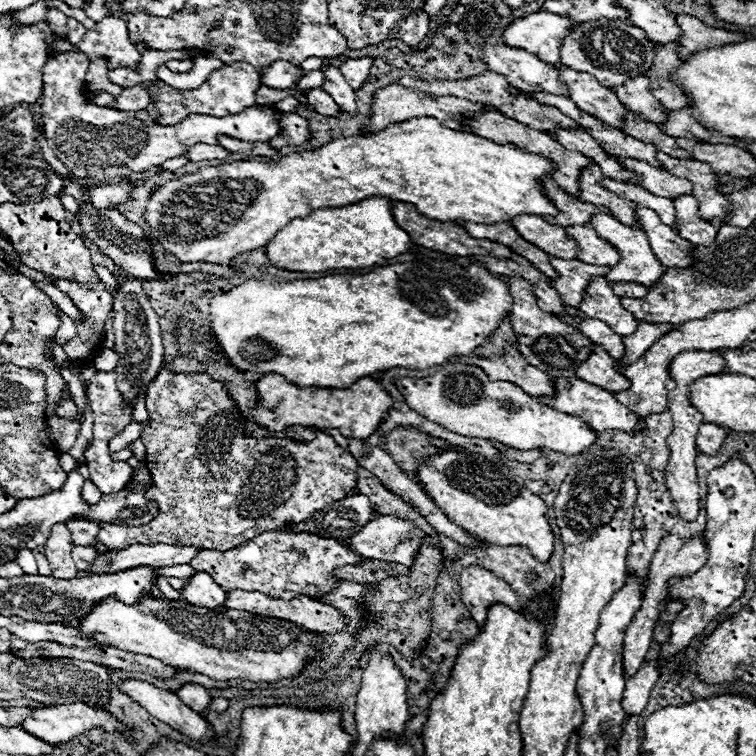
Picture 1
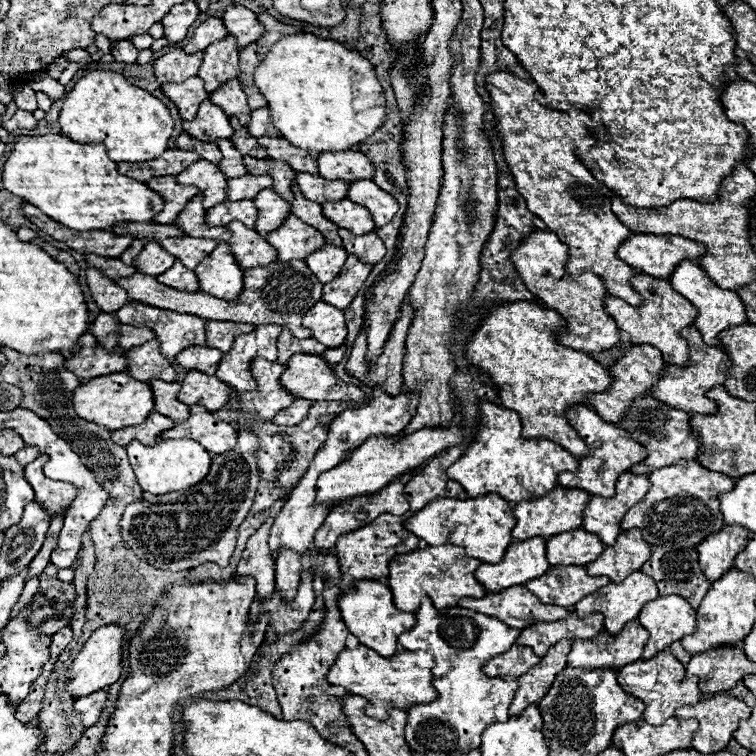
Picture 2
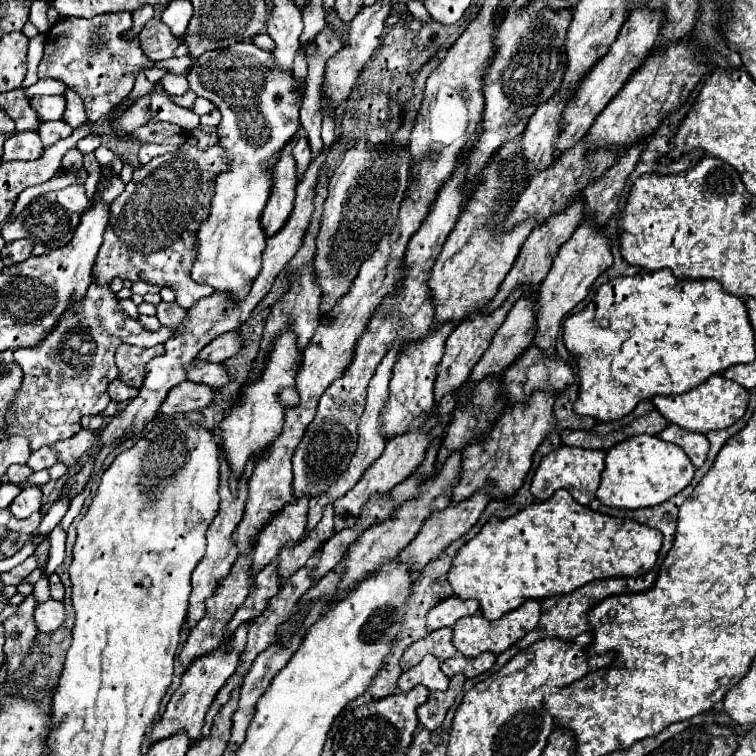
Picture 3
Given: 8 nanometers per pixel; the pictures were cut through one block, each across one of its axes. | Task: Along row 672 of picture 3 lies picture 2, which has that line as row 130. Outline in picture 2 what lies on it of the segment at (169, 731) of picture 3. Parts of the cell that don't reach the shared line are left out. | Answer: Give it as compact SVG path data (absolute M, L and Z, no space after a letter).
M204 100L200 104L200 110L192 122L182 120L182 128L192 138L202 140L202 142L214 142L218 138L232 136L232 126L230 126L228 116L220 108L210 104L210 100Z

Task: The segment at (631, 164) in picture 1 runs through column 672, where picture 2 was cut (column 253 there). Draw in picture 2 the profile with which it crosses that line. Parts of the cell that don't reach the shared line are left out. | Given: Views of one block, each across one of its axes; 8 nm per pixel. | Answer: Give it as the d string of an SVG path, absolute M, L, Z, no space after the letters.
M240 176L228 180L228 200L252 200L260 190L272 186L270 176Z

